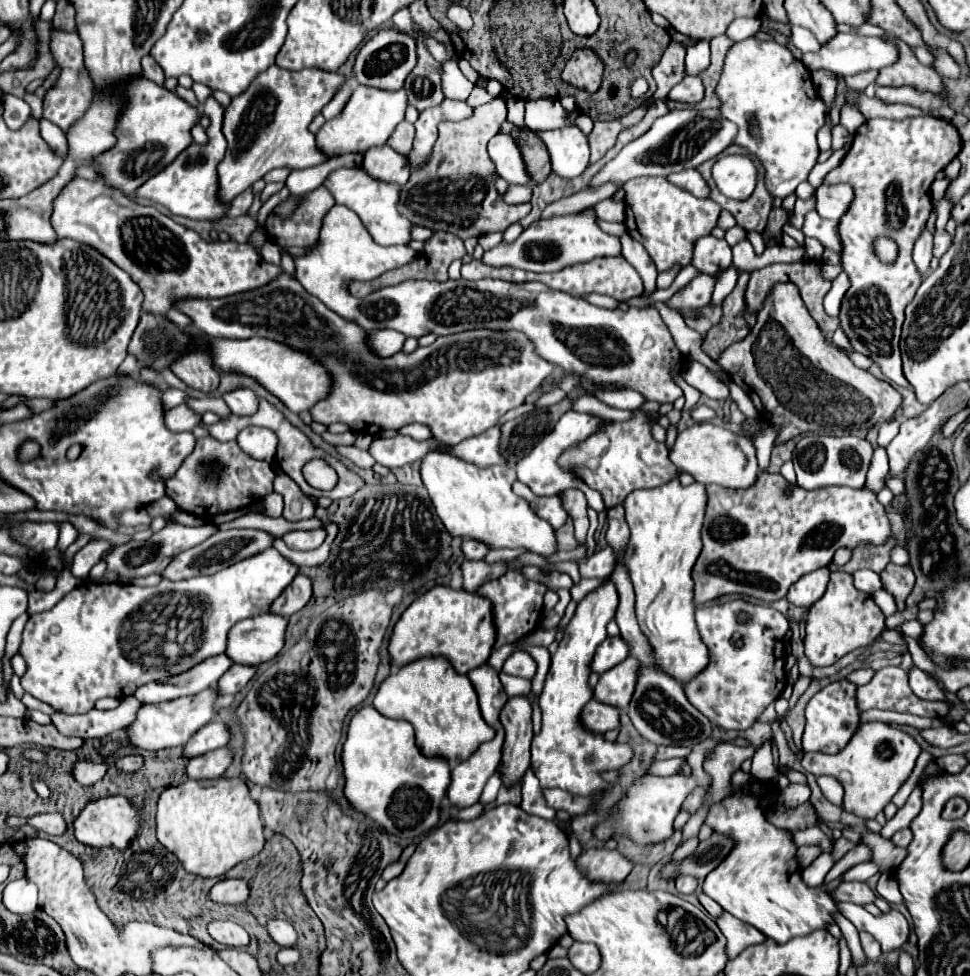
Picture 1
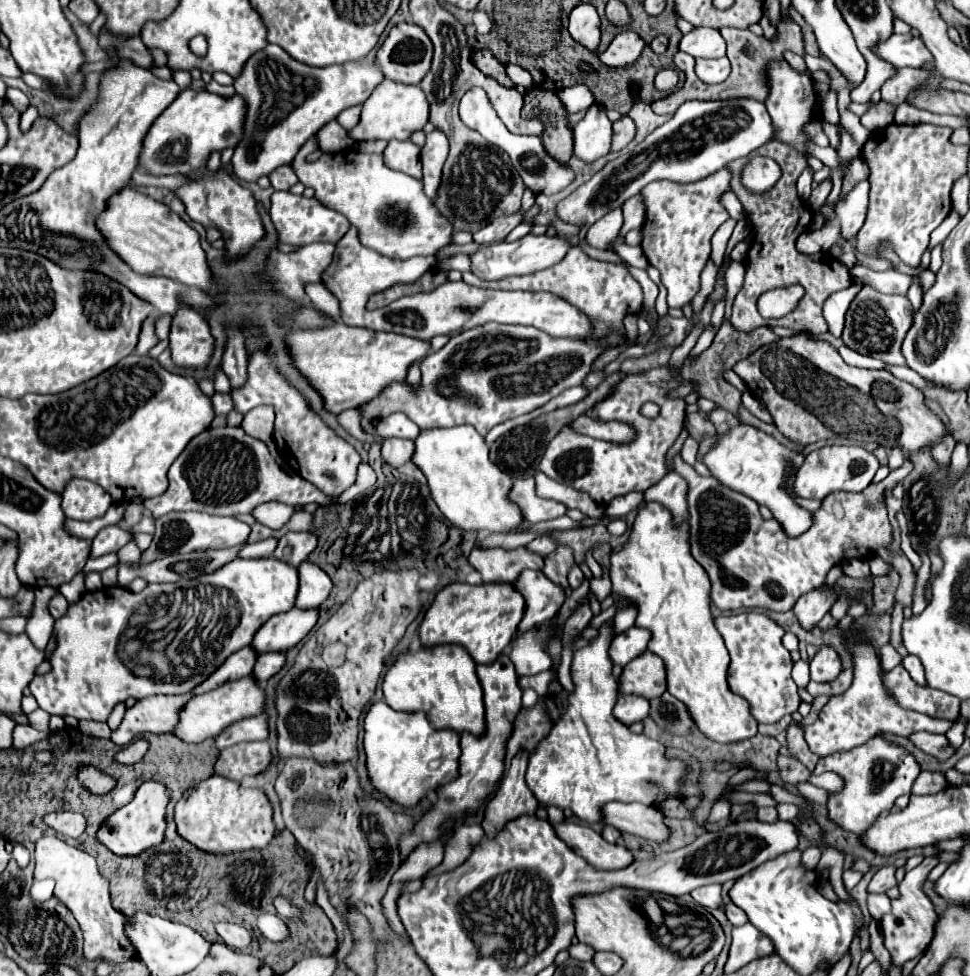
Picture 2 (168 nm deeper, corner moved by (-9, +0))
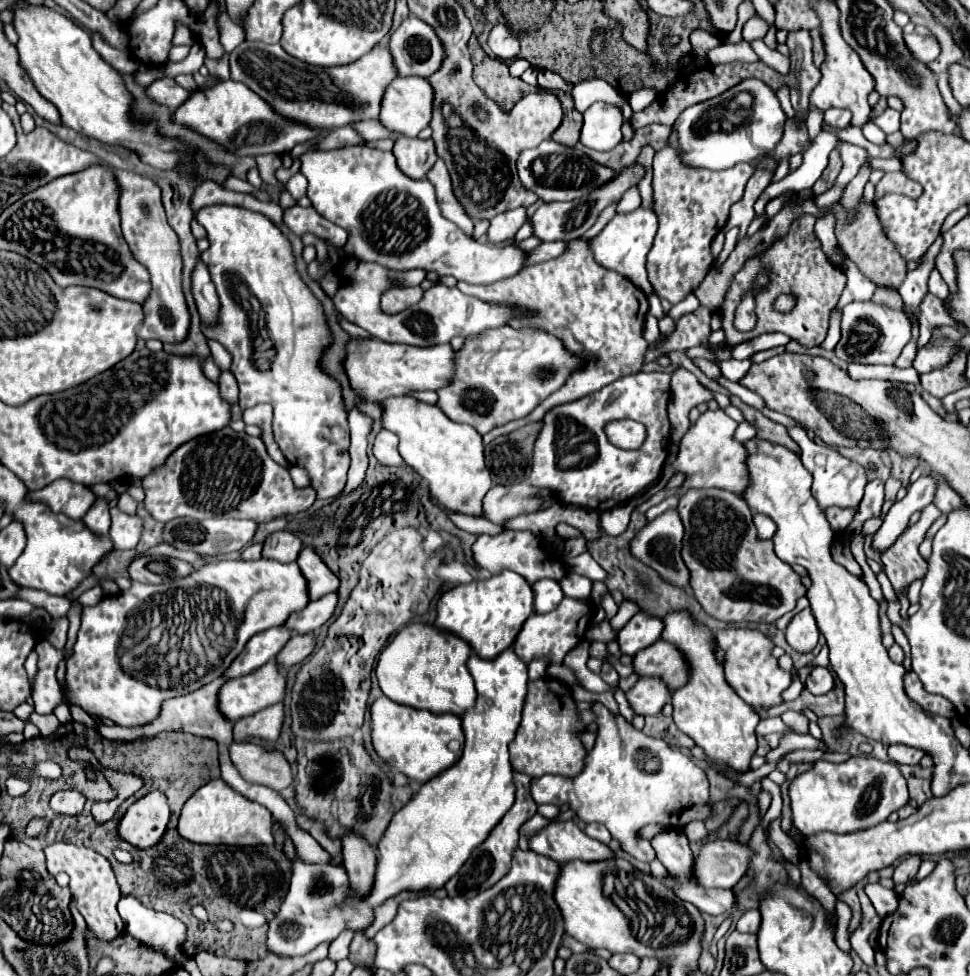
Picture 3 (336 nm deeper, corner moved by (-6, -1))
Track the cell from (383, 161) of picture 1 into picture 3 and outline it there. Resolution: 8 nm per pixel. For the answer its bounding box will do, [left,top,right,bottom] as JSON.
[394,138,436,180]

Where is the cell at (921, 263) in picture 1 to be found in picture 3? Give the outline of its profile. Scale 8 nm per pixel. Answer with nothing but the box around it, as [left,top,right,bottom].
[894,341,917,368]

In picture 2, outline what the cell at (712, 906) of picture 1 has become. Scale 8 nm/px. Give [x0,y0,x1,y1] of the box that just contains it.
[725,903,749,927]

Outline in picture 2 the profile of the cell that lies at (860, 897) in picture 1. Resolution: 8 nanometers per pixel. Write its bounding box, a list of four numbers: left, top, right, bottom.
[869,865,897,893]

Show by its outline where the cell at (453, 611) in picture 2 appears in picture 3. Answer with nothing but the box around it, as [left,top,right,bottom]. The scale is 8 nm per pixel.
[436,572,532,660]

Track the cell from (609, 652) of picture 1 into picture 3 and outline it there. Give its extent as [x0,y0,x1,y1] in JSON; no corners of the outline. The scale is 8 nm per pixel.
[618,614,664,656]

